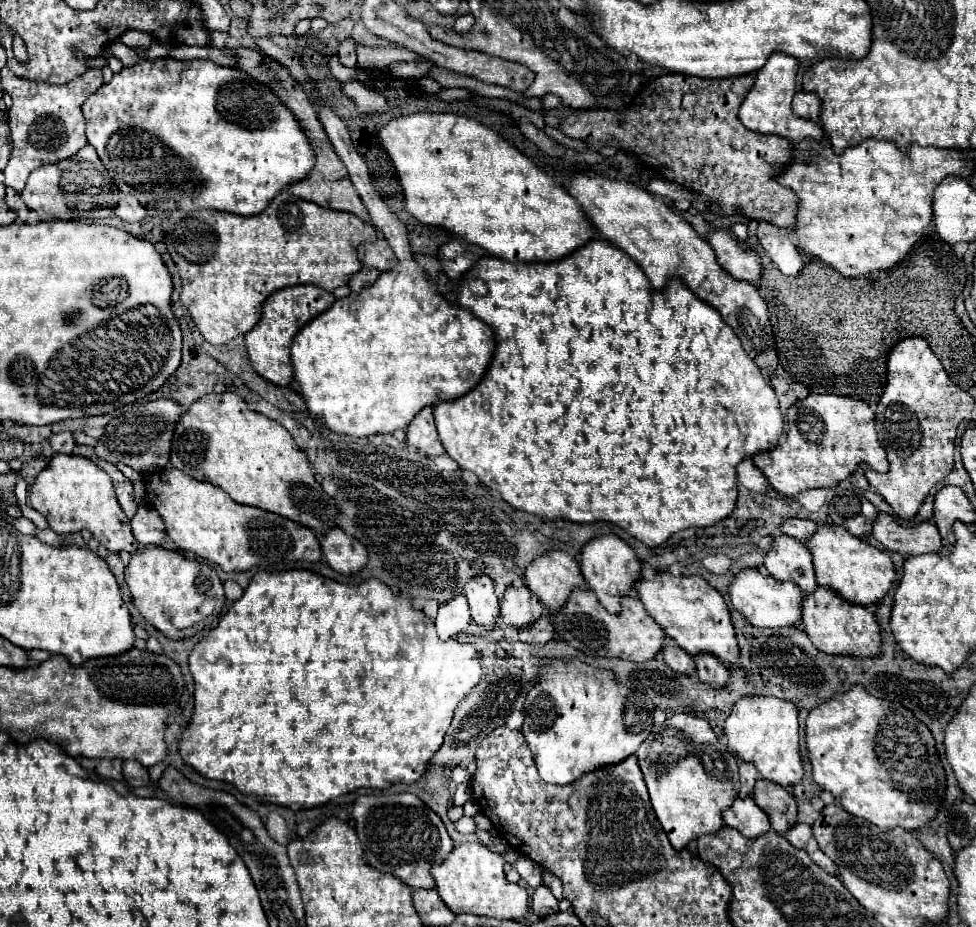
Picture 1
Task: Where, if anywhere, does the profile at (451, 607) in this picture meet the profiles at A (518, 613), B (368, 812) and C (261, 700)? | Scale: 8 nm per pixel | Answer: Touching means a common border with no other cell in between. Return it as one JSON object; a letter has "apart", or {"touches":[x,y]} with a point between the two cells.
{"A":"apart","B":"apart","C":{"touches":[437,634]}}

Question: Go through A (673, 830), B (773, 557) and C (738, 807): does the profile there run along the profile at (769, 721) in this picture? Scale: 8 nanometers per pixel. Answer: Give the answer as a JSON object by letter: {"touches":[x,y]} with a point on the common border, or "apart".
{"A":{"touches":[729,750]},"B":"apart","C":"apart"}

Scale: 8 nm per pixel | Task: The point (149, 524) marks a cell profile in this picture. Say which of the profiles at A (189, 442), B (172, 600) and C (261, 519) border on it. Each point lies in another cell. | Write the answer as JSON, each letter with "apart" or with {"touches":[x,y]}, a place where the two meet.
{"A":"apart","B":{"touches":[152,544]},"C":{"touches":[160,516]}}

